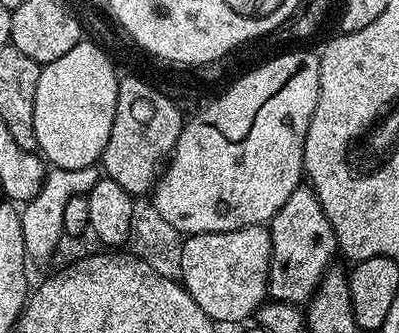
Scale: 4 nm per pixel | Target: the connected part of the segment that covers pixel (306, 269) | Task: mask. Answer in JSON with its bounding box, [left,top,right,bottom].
[267,184,338,304]

